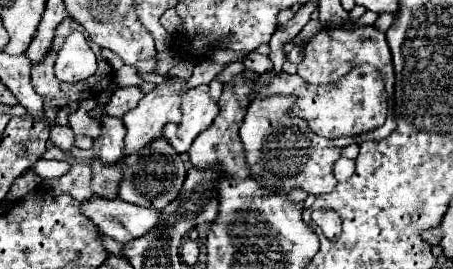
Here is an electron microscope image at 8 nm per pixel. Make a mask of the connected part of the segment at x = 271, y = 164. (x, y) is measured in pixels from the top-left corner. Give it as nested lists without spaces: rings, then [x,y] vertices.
[[[270,95],[264,99],[254,99],[248,105],[248,113],[240,127],[240,139],[244,143],[246,161],[252,179],[270,193],[290,193],[292,189],[302,189],[308,195],[324,195],[338,183],[332,175],[332,165],[340,157],[340,149],[348,143],[360,143],[362,139],[384,139],[394,131],[394,121],[386,123],[374,131],[362,135],[326,139],[316,135],[308,123],[292,115],[292,95]]]

